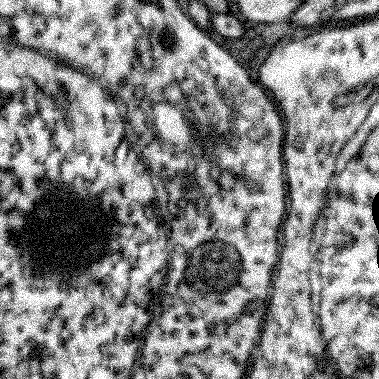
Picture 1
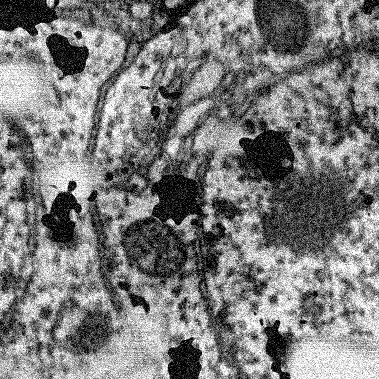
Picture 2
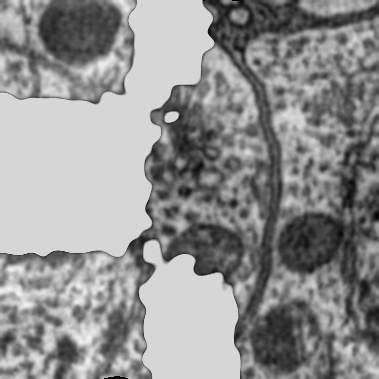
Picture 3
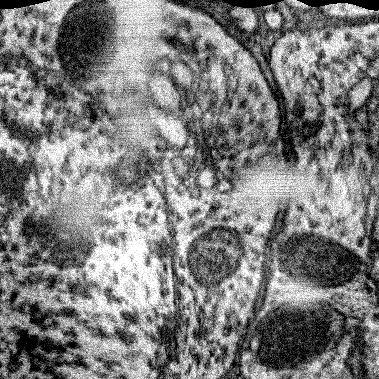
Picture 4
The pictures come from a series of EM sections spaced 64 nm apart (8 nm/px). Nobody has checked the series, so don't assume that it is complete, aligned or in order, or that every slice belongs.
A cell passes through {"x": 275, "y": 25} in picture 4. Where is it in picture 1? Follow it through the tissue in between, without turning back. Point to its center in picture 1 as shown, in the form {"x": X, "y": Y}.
{"x": 228, "y": 28}

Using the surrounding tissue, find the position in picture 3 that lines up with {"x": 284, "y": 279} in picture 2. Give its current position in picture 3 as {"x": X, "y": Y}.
{"x": 68, "y": 289}

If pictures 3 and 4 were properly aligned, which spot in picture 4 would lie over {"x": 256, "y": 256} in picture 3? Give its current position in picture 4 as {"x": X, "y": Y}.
{"x": 261, "y": 257}

